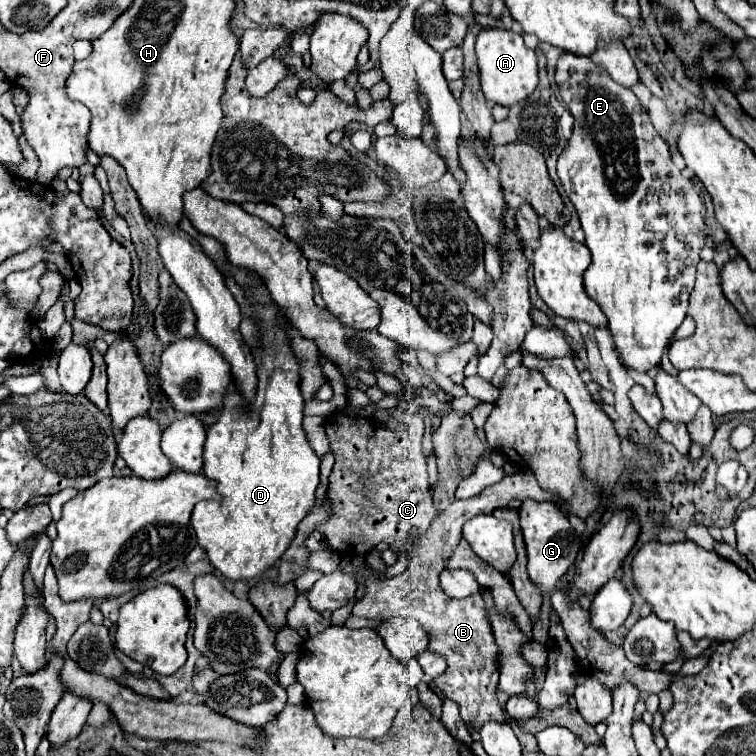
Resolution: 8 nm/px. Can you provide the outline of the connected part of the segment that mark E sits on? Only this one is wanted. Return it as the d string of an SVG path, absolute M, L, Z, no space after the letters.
M562 53L558 67L556 67L556 85L560 89L560 95L566 103L566 107L570 109L572 117L574 117L574 133L568 141L568 147L564 149L564 153L558 159L558 177L562 181L562 187L566 191L566 195L570 197L572 205L576 207L578 219L582 223L582 229L586 233L586 245L592 251L592 263L584 273L584 289L586 293L600 305L602 313L608 319L608 329L614 337L614 345L620 353L620 359L624 363L626 369L638 371L638 373L648 373L652 367L660 365L660 359L664 355L664 349L670 345L676 329L680 327L680 323L686 317L686 307L688 307L688 295L692 293L694 287L694 273L696 273L696 265L700 261L700 249L706 245L706 233L704 233L704 203L700 199L700 195L696 193L694 185L690 179L682 177L682 171L672 163L670 159L670 151L666 141L658 135L658 131L654 129L654 125L650 123L648 111L642 109L638 97L630 91L620 87L618 83L614 83L610 79L610 75L606 71L602 71L602 67L596 67L592 63L590 57L578 57L578 55L570 55L570 53Z

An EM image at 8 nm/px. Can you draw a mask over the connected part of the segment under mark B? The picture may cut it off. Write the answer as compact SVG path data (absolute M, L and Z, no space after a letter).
M530 469L518 471L510 477L504 477L500 483L484 489L480 495L466 499L466 501L454 501L446 511L442 511L428 529L426 535L420 537L414 551L410 553L410 567L398 577L390 579L378 579L368 567L352 565L356 575L364 579L364 597L358 601L352 609L354 615L366 617L366 619L390 619L390 617L414 617L418 619L426 631L430 633L430 651L442 653L448 659L448 669L434 681L436 687L444 693L444 697L452 699L460 707L460 717L466 723L474 723L476 729L484 721L504 721L504 713L500 705L496 703L496 683L498 683L498 667L496 667L496 653L498 647L494 643L492 627L484 613L484 601L482 595L475 593L462 599L450 599L440 587L440 571L444 559L456 549L462 525L480 515L480 513L492 513L498 507L506 507L514 499L534 499L534 501L554 501L556 495L542 491L536 483Z

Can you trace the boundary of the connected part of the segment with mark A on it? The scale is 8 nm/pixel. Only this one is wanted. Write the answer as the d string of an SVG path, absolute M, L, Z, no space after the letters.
M482 29L476 39L476 55L480 67L482 93L488 101L504 107L518 105L538 87L538 57L534 49L528 49L520 33L506 29Z

